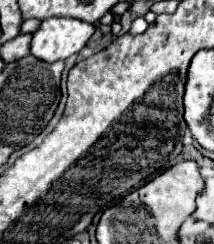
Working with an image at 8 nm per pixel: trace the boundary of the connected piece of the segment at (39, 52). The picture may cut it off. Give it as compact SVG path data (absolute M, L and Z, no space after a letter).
M48 18L32 34L30 54L44 62L66 60L86 46L94 30L92 24L74 18Z

